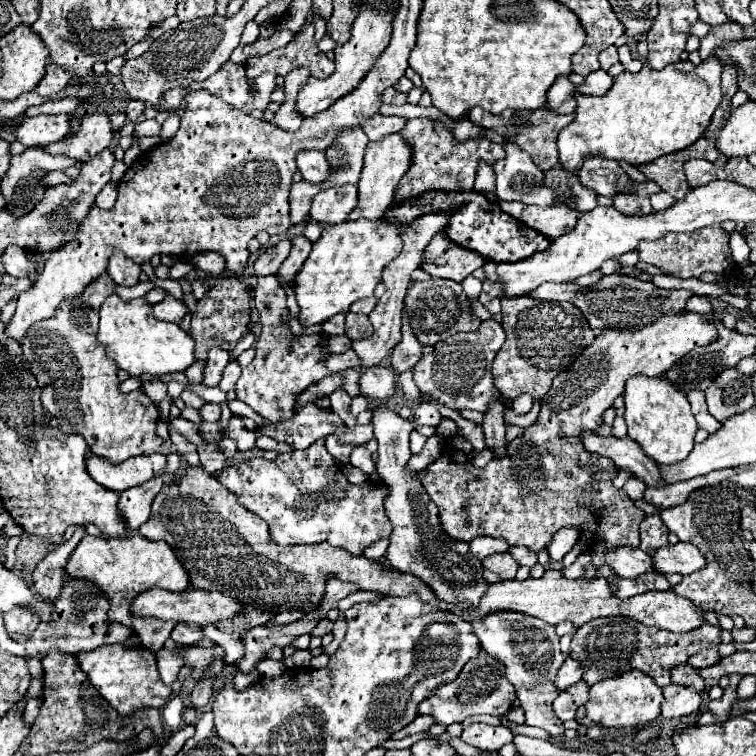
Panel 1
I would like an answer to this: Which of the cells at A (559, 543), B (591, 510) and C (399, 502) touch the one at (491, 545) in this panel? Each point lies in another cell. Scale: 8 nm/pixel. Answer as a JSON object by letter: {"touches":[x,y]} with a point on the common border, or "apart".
{"A":"apart","B":{"touches":[490,536]},"C":{"touches":[471,555]}}

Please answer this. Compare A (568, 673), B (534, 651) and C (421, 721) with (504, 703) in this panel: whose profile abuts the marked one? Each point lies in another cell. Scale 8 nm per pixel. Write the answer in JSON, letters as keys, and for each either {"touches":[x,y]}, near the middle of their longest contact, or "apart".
{"A":"apart","B":{"touches":[503,671]},"C":{"touches":[428,715]}}

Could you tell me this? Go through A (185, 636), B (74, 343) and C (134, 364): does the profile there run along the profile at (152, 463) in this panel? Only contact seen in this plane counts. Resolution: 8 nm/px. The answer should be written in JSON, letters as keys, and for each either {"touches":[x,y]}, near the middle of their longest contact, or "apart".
{"A":"apart","B":{"touches":[125,459]},"C":"apart"}

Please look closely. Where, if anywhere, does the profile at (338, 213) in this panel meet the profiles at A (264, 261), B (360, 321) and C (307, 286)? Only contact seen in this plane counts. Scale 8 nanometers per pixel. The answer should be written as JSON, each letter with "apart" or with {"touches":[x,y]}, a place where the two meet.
{"A":"apart","B":"apart","C":{"touches":[336,224]}}

